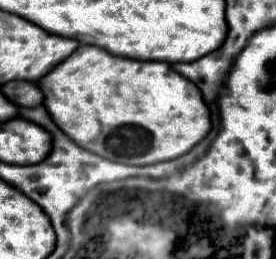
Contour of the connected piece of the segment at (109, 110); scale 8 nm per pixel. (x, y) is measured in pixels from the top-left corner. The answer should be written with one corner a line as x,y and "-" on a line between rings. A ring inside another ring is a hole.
79,45
73,55
69,55
39,81
39,87
45,93
43,105
47,105
49,115
67,133
67,137
71,137
83,149
89,149
103,157
115,155
107,149
107,137
121,125
137,125
149,133
149,139
153,141
153,153
157,155
153,163
185,155
211,131
211,113
203,101
201,91
187,77
181,77
181,73
173,71
165,61
133,61
127,57
111,55
95,45

